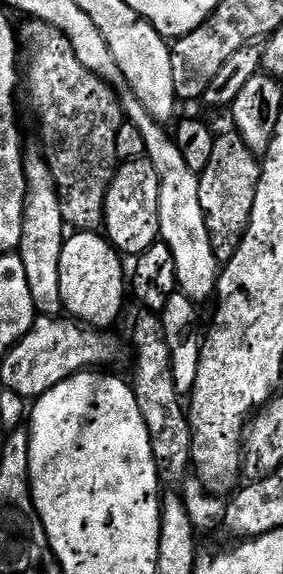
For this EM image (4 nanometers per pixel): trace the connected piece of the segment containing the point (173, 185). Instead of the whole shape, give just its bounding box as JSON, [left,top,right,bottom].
[121,91,221,302]

